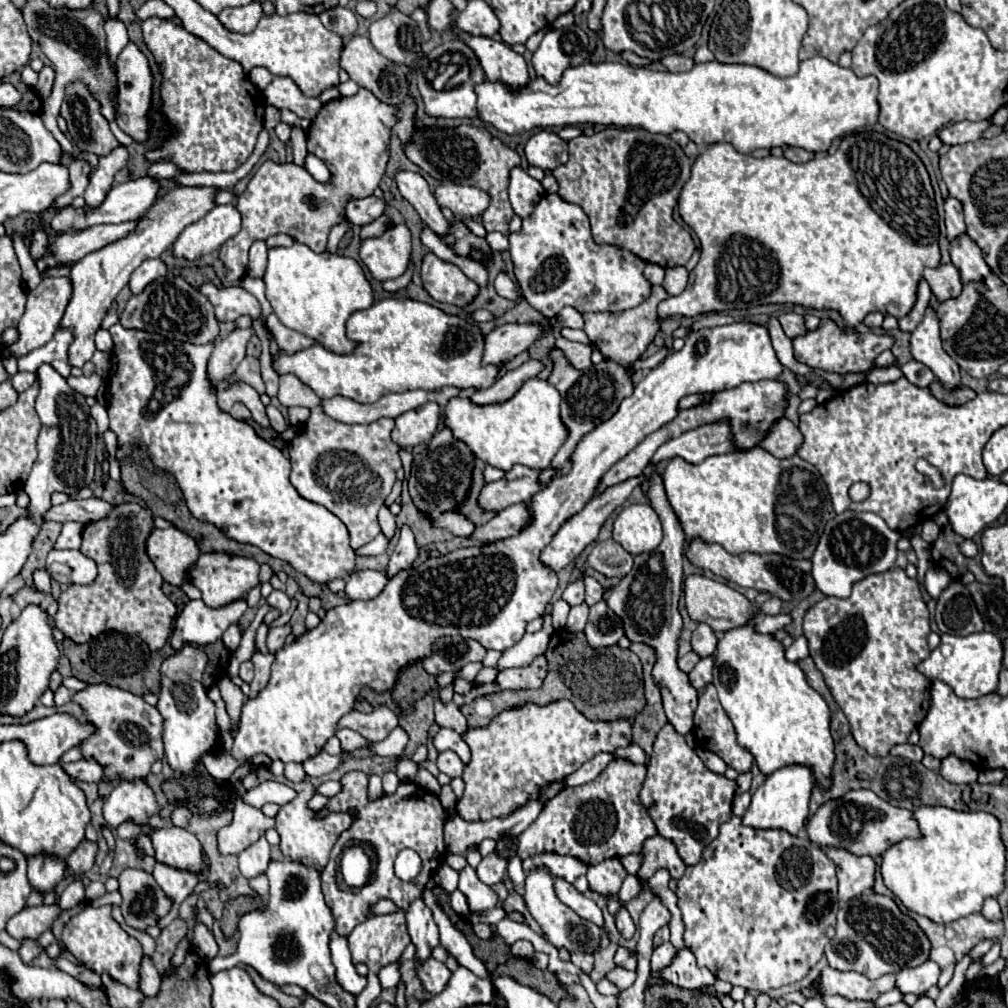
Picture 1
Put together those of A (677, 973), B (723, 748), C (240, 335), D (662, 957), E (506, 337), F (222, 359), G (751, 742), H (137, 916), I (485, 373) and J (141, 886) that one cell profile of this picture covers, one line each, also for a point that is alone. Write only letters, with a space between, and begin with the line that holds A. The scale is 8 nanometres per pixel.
A
B
C F
D
E
G
H J
I

